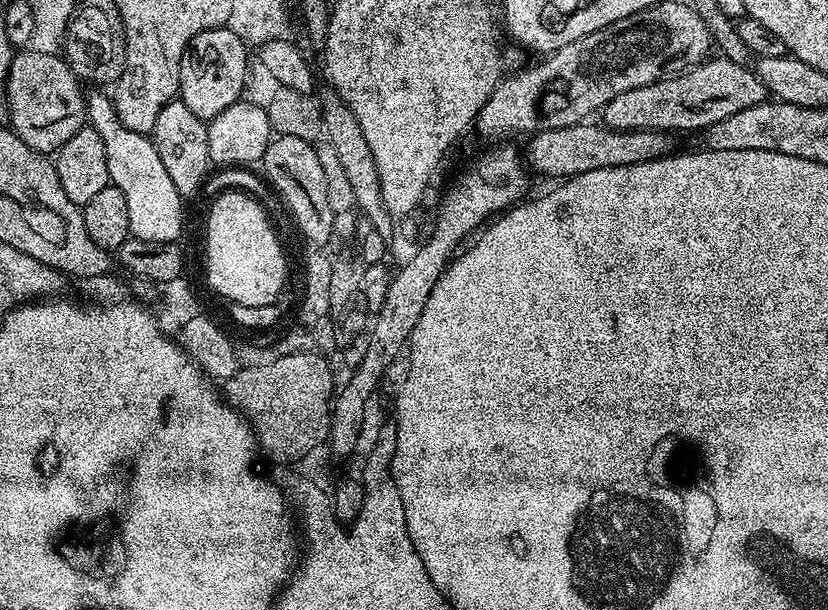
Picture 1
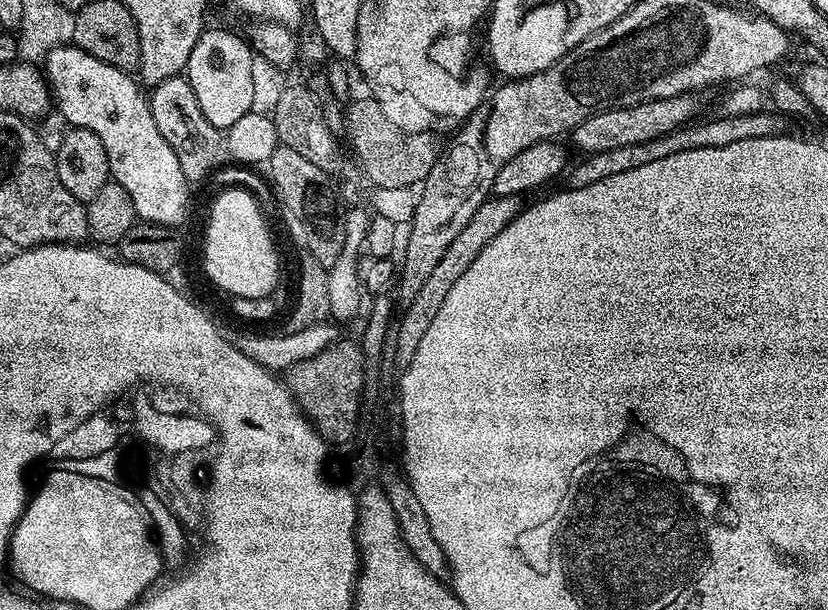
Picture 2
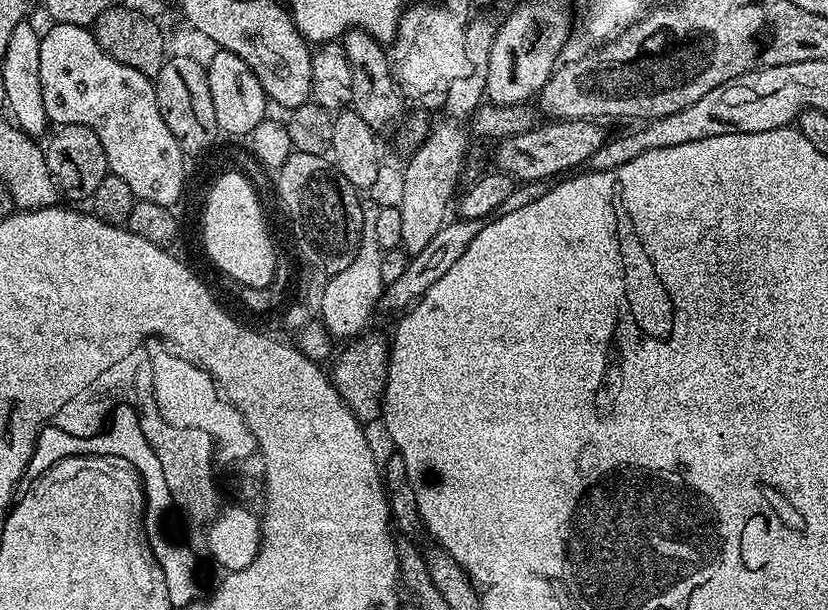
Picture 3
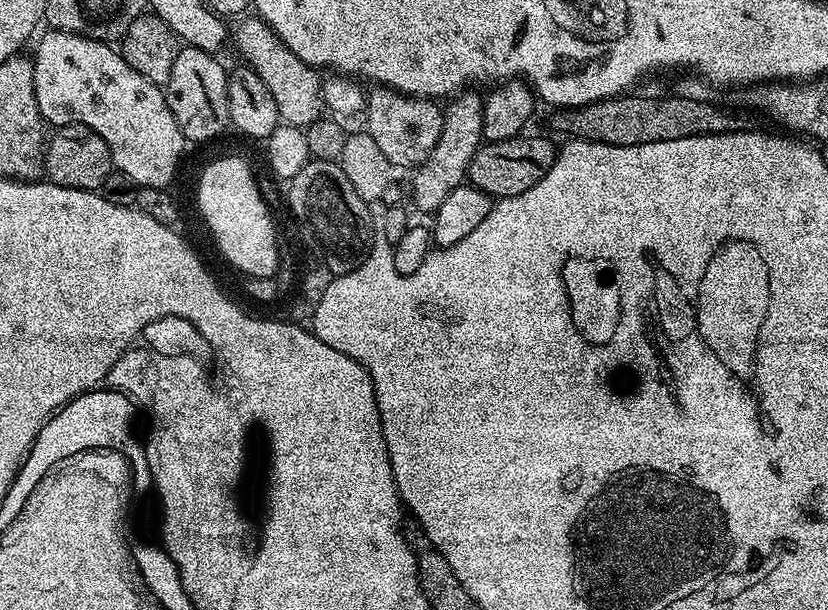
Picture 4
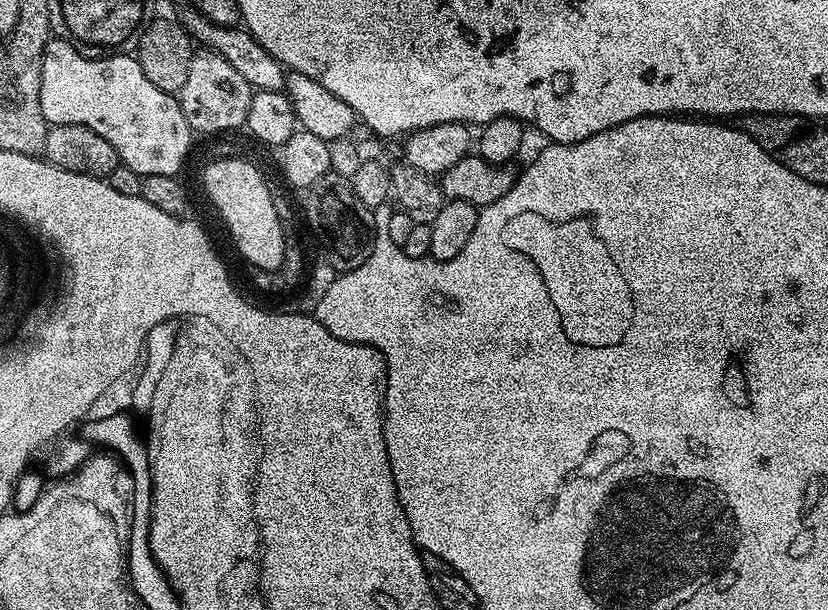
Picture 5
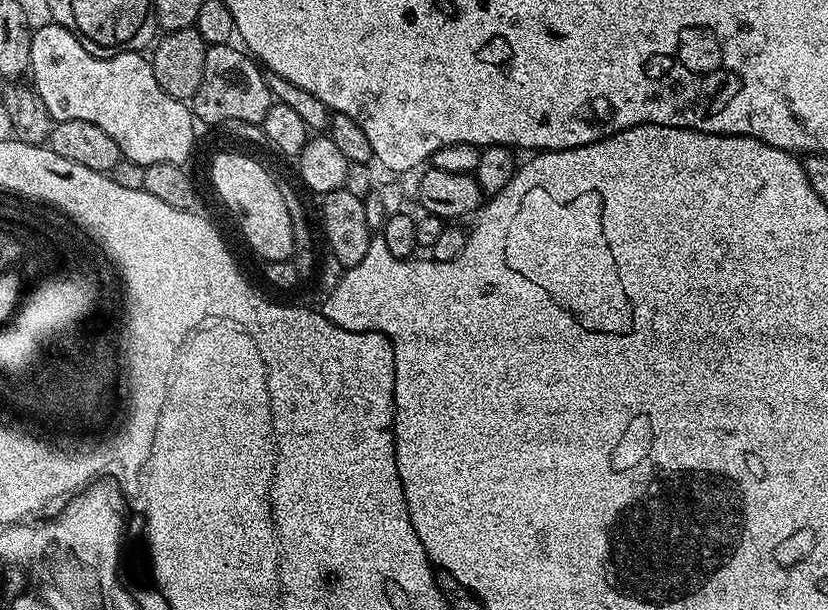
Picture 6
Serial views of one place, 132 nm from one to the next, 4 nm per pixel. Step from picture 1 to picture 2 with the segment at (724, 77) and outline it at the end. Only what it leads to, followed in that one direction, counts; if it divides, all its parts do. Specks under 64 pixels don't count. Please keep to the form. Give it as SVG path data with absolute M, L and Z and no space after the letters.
M683 92L674 98L662 98L650 102L638 102L625 108L611 108L594 114L573 128L570 139L581 148L584 154L613 150L618 146L634 146L635 143L650 142L680 127L689 125L697 119L700 112L700 100L696 92Z

